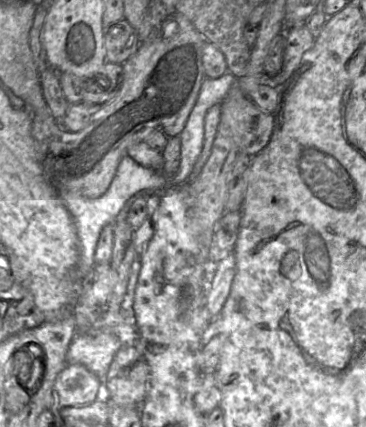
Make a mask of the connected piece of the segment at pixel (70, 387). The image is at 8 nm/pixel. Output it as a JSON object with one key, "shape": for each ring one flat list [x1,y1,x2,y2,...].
{"shape":[[67,364,53,386,51,411,83,407,96,401,99,378,82,364]]}

